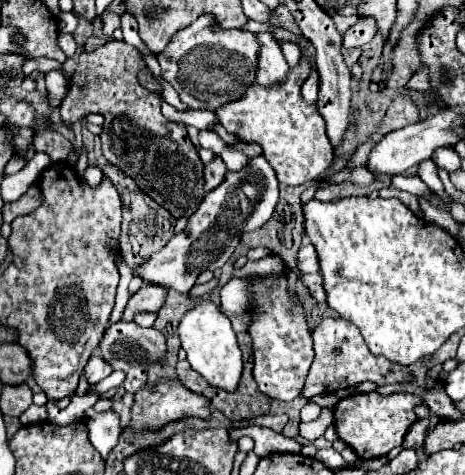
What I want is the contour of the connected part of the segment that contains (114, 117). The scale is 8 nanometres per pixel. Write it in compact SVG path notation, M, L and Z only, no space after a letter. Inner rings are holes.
M113 40L93 52L81 52L79 66L71 76L69 94L61 104L61 122L73 128L75 122L91 112L105 116L101 132L103 156L131 176L145 194L175 218L189 218L205 196L203 162L187 138L185 124L169 122L159 108L161 96L147 92L137 82L141 68L145 66L139 50L125 42Z

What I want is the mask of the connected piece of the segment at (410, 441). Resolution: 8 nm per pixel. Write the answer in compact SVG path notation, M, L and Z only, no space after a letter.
M417 420L409 434L405 436L405 442L403 442L403 448L423 448L423 442L425 442L425 434L427 434L427 428L429 428L429 420Z

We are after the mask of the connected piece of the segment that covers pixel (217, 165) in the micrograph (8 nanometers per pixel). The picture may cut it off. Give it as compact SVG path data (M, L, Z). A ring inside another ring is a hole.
M215 158L211 164L207 164L205 166L205 190L211 192L213 188L217 188L217 184L225 180L225 174L227 174L227 168L221 158Z

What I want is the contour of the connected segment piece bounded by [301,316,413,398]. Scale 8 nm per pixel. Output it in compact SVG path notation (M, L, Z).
M323 318L319 326L313 330L313 344L315 344L315 360L311 364L309 376L305 380L303 398L313 398L317 394L333 394L337 390L355 388L361 382L373 382L377 386L395 384L395 382L409 382L413 374L409 368L401 368L401 364L393 364L383 356L373 356L363 342L363 336L351 320L345 318Z

